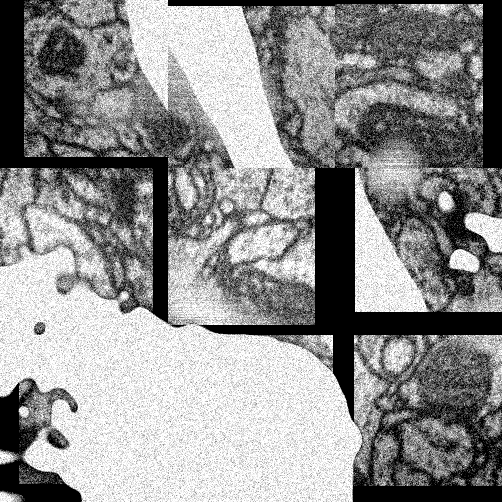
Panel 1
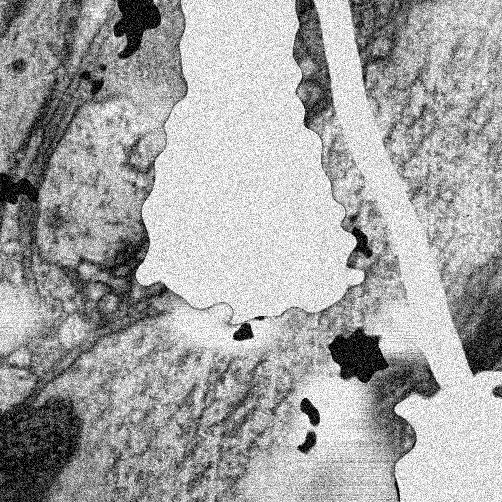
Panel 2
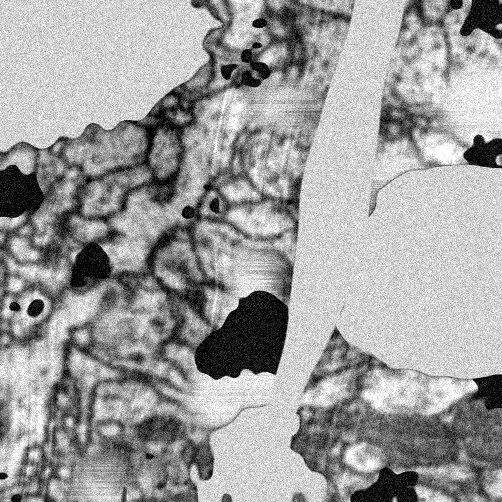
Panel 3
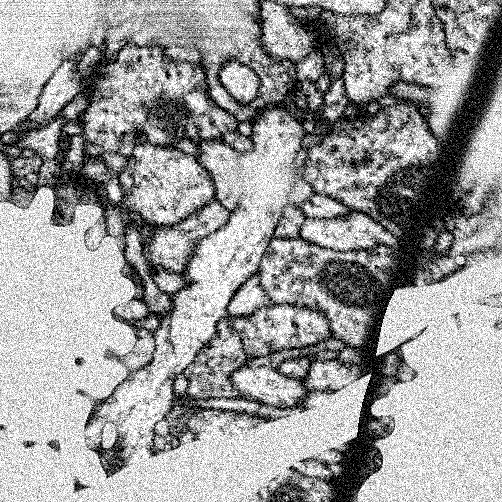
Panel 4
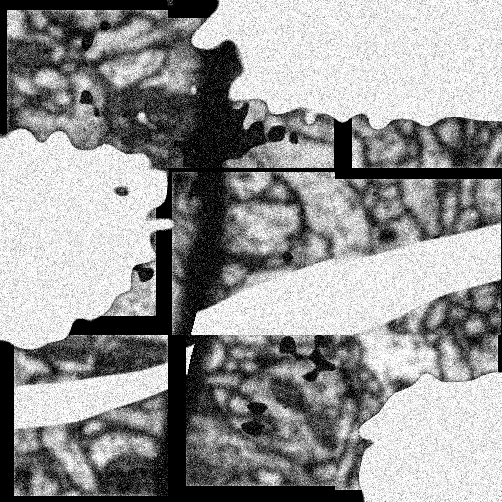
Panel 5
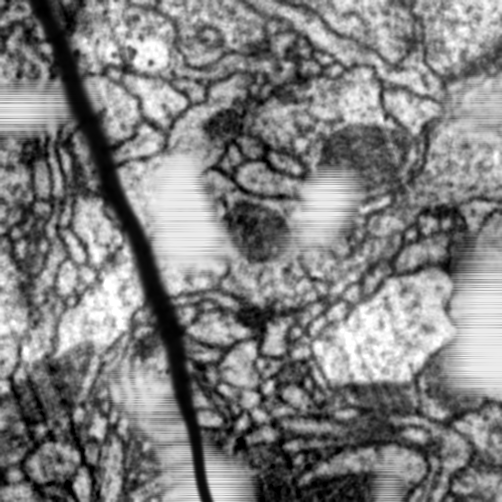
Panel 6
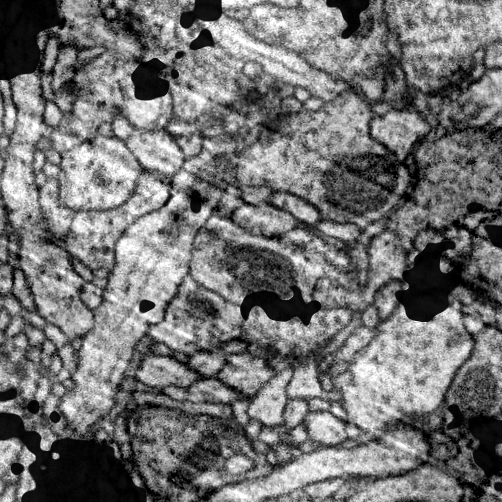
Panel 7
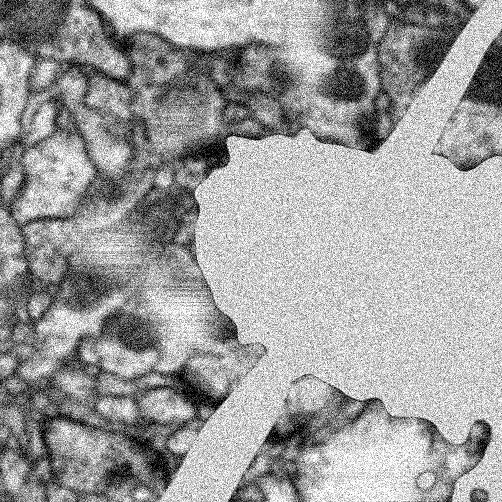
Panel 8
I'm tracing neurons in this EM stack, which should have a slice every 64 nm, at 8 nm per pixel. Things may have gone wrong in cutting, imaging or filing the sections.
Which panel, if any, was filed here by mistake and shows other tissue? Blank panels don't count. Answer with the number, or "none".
2

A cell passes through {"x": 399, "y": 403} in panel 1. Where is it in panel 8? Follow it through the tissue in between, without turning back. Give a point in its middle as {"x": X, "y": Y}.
{"x": 164, "y": 176}

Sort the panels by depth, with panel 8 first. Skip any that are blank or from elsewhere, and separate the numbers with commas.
8, 7, 6, 5, 4, 3, 1

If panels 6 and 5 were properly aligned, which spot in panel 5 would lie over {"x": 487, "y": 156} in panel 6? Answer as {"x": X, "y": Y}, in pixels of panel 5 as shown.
{"x": 40, "y": 108}

